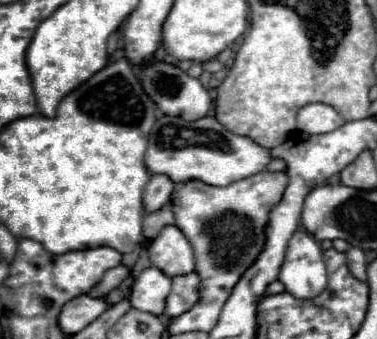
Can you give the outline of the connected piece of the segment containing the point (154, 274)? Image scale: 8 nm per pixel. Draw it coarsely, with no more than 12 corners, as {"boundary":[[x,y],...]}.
{"boundary":[[156,267],[138,275],[132,307],[162,315],[172,279]]}

